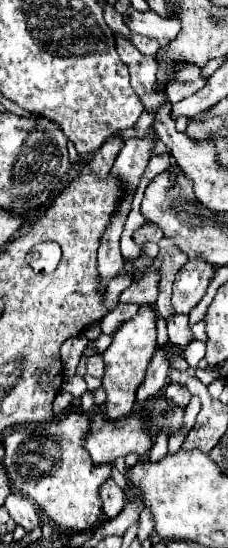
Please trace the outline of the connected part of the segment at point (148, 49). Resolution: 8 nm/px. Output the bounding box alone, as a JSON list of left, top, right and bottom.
[130,34,160,56]

